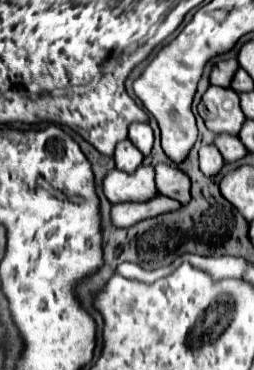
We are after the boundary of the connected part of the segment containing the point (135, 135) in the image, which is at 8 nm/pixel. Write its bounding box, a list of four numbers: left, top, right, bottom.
[128,122,154,156]

